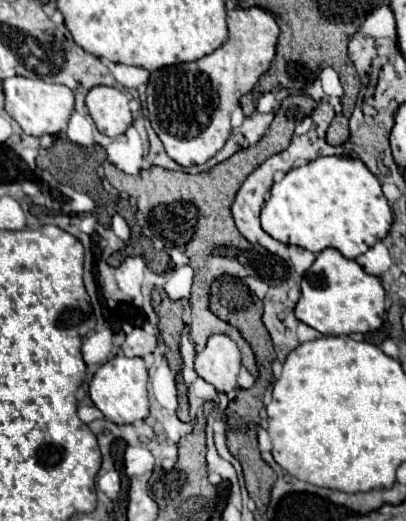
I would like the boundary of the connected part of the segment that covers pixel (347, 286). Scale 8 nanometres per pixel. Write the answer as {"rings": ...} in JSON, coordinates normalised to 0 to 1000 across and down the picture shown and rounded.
{"rings":[[[825,476],[781,488],[771,511],[741,537],[741,572],[727,587],[727,607],[791,641],[869,641],[924,637],[943,622],[948,557],[929,530],[904,526],[874,499],[850,495]]]}

